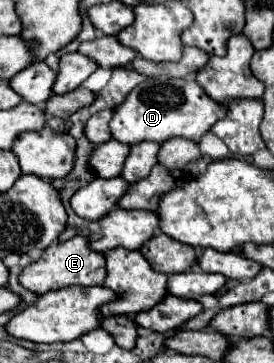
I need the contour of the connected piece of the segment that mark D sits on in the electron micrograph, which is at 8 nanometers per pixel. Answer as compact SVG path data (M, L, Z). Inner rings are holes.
M147 78L147 82L141 82L135 86L125 102L115 108L115 116L111 118L111 134L115 140L125 144L135 144L143 140L155 140L165 142L169 138L187 138L199 142L203 134L207 134L215 122L223 120L227 116L229 106L219 104L213 98L201 90L201 86L195 80L177 80L177 78Z

